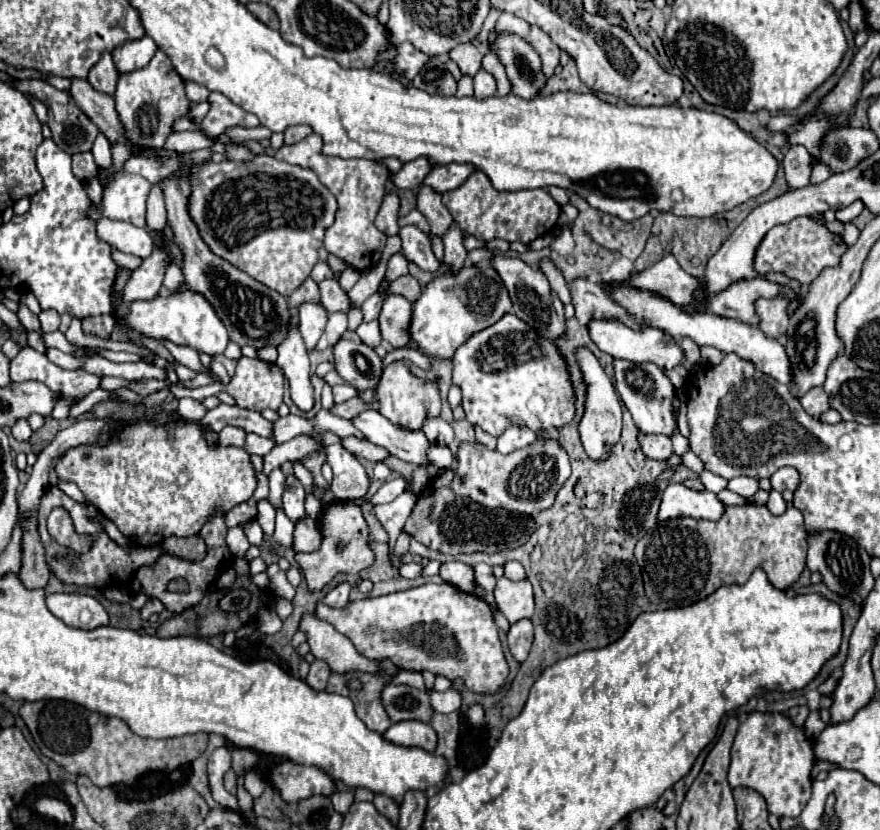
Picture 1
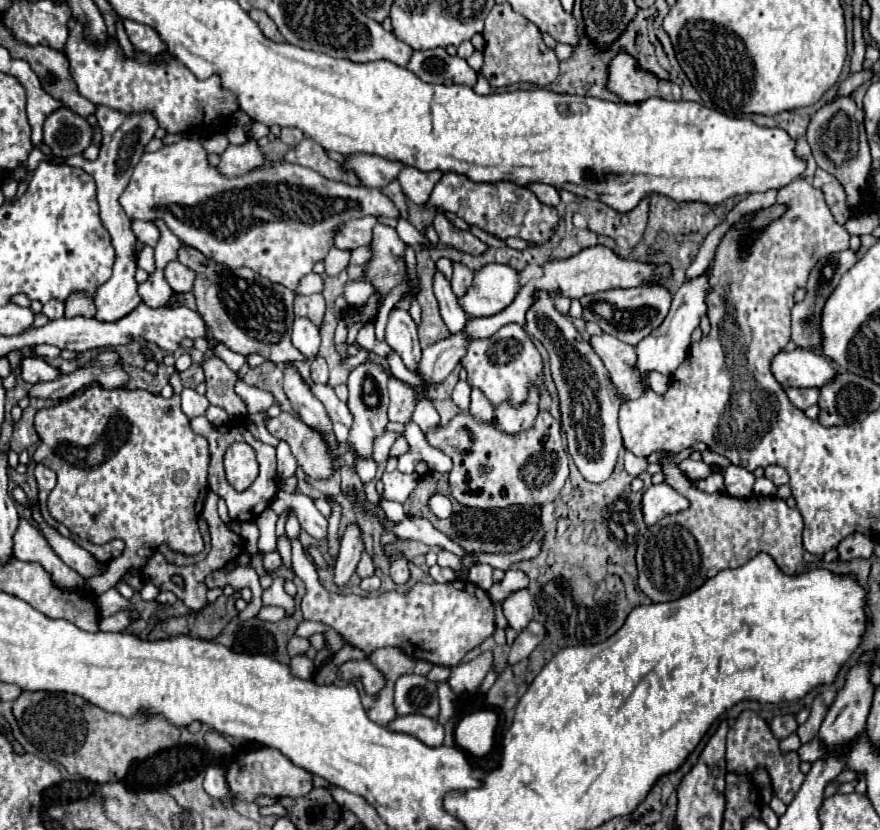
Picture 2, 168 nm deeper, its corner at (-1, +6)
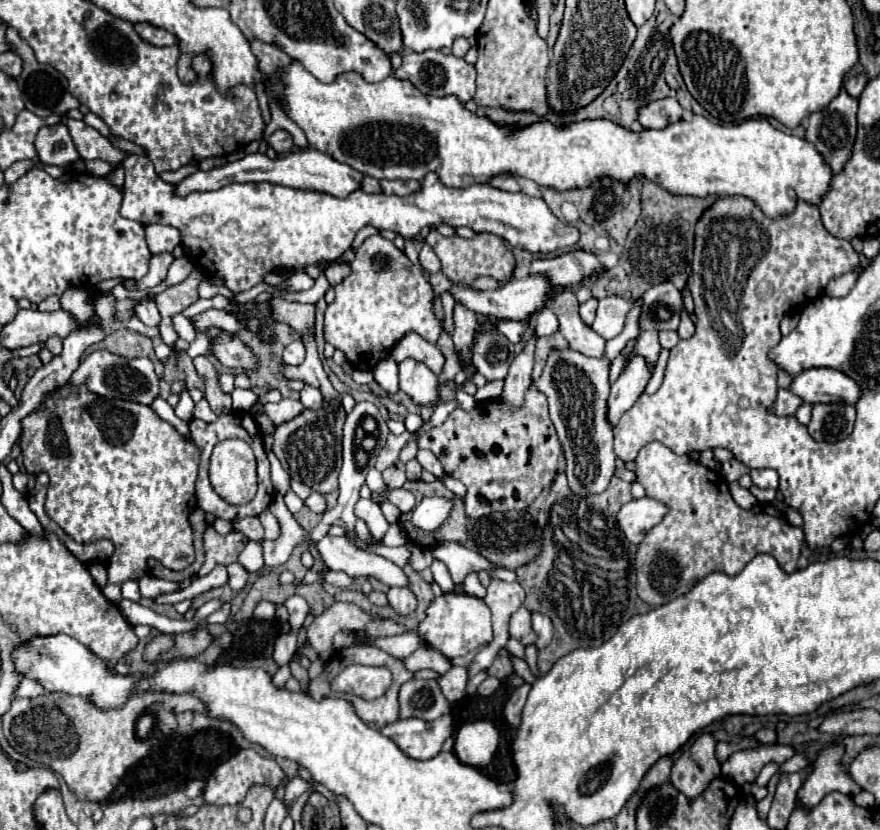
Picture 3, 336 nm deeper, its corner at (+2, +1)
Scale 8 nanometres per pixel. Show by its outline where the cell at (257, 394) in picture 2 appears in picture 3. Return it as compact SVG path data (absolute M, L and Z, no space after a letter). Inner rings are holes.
M284 398L277 403L267 403L265 406L265 414L271 418L275 426L289 421L300 414L304 410L304 406L300 400Z

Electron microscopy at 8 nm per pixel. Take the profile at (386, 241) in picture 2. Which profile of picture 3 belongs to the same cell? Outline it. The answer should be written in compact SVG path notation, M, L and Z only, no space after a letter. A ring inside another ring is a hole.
M369 236L359 250L355 252L353 262L349 264L351 272L333 286L335 300L325 310L325 342L341 350L347 362L357 370L373 370L379 360L387 358L395 344L411 332L417 332L427 342L435 344L441 334L441 320L433 314L433 286L429 278L423 276L421 268L415 268L413 262L391 242L377 236Z

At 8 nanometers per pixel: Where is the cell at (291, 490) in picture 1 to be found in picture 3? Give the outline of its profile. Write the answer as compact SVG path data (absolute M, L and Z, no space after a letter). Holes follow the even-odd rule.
M325 536L315 546L329 570L343 570L353 578L371 576L387 586L397 586L397 588L409 586L409 580L399 566L395 566L391 560L383 556L377 556L373 552L355 546L347 536L343 538Z

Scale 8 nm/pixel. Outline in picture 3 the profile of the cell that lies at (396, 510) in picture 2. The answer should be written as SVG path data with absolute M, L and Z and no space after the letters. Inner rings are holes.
M393 524L389 528L389 532L385 534L385 538L383 538L385 546L401 546L405 542L407 542L407 536L405 536L405 532L403 532L403 528L399 524Z

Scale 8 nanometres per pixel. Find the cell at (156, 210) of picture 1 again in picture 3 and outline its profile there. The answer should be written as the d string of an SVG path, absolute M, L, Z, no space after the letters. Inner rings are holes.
M147 302L147 304L137 306L137 308L135 308L135 314L137 314L137 318L139 318L145 326L151 326L151 328L153 328L153 326L159 326L159 322L161 322L161 314L159 314L155 302Z

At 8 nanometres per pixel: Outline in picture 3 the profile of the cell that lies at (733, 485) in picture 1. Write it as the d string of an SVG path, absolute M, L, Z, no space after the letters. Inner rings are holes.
M731 482L731 484L729 484L729 488L731 488L731 494L733 494L733 500L735 500L741 508L749 510L751 506L755 506L755 504L757 504L757 498L755 498L749 490L741 488L741 486L739 486L739 482Z

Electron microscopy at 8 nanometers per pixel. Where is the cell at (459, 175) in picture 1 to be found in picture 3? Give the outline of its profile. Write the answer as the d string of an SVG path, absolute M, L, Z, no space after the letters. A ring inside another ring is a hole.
M381 180L381 190L383 194L407 196L419 190L419 182L417 180Z

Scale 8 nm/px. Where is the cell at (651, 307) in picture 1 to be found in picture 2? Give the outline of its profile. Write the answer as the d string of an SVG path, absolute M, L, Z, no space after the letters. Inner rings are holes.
M782 349L772 357L770 369L782 387L822 387L836 375L826 357L808 349Z

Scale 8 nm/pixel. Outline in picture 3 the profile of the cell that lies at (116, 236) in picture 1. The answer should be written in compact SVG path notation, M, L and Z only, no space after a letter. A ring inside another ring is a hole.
M147 224L145 226L147 234L147 246L153 254L161 252L173 252L177 244L181 244L181 234L173 226L163 226L163 224Z

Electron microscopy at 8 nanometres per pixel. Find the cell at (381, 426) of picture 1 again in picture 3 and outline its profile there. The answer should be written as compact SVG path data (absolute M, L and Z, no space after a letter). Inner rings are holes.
M305 386L305 388L301 390L301 404L303 404L305 408L317 410L317 408L321 408L321 402L323 402L323 396L321 396L321 392L319 392L317 388Z

